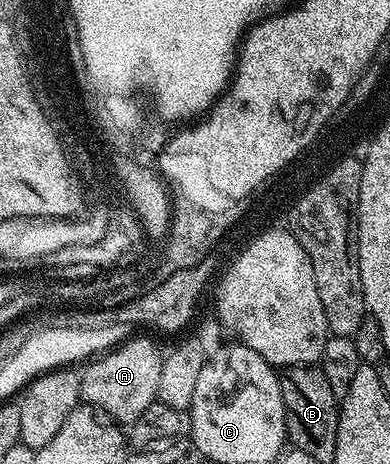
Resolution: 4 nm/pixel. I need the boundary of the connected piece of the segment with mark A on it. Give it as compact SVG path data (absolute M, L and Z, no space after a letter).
M132 338L94 357L81 374L81 398L118 424L132 424L139 420L139 416L143 416L143 412L158 401L162 351L157 351L156 344L149 338Z

